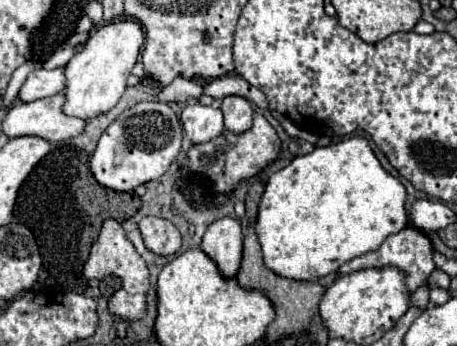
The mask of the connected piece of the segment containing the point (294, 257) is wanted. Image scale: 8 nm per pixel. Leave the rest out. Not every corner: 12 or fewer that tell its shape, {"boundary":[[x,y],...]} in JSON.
{"boundary":[[365,138],[275,172],[263,260],[307,282],[407,224]]}

